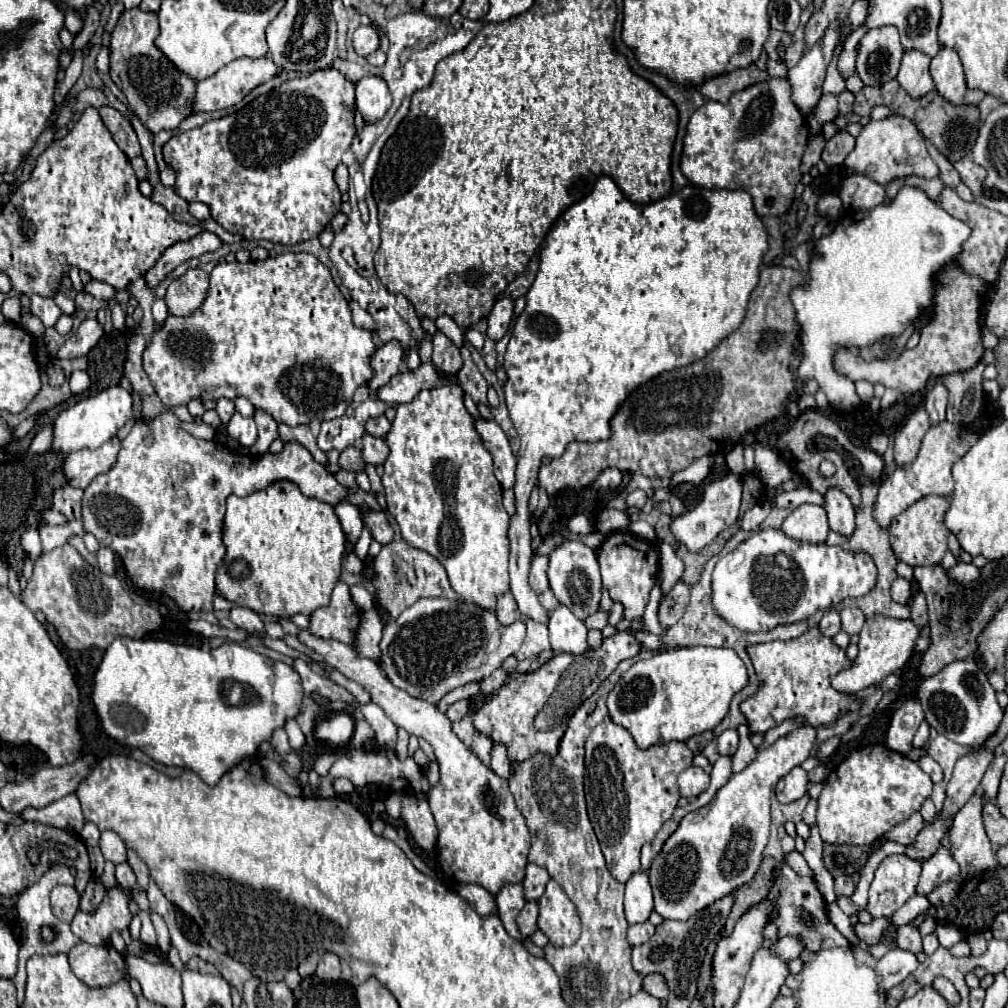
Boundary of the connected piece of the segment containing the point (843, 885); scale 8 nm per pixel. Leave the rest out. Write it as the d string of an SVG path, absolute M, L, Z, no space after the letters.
M841 875L841 877L837 877L837 881L835 881L835 891L837 891L839 897L843 897L843 895L853 895L853 891L855 891L855 881L853 881L853 877L851 877L851 875Z

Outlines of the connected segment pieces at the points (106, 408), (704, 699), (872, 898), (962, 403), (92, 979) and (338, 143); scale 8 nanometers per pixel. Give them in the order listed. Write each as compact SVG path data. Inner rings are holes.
M121 385L107 387L97 395L81 399L77 405L65 409L59 413L55 421L55 439L53 439L53 449L61 453L73 453L79 449L97 449L133 417L133 399L131 393L125 391Z
M703 645L677 647L637 661L609 693L607 709L611 719L633 735L637 747L647 749L713 731L729 713L733 695L747 685L747 667L733 649Z
M907 855L885 857L869 887L867 911L871 917L891 917L909 897L915 895L919 875L921 863Z
M979 361L975 367L967 371L941 377L943 385L949 389L947 421L957 425L969 425L979 417L983 405L983 389L981 389L983 369L985 363Z
M79 943L71 949L69 963L71 963L73 973L83 983L87 983L89 987L107 987L107 985L113 985L115 981L125 977L125 957L119 951L115 951L111 945L109 947L107 945L93 947L93 945L87 945L87 943Z
M333 67L321 69L307 77L295 77L295 79L281 83L281 87L275 87L273 91L257 97L255 101L251 101L249 105L245 105L241 111L237 111L233 115L221 117L217 121L209 121L199 129L191 129L187 133L181 133L181 135L169 139L163 145L163 157L175 169L175 175L177 175L175 191L189 203L193 203L193 201L205 203L211 209L211 217L229 233L241 233L245 239L267 239L267 241L281 243L281 245L297 245L311 237L317 237L327 227L327 223L341 211L343 201L341 201L341 191L333 179L333 171L341 163L341 155L349 149L349 145L355 137L353 117L355 117L355 83Z

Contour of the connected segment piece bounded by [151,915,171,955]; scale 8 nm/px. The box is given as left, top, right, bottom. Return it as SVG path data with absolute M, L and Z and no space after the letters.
M151 915L153 917L153 925L155 925L155 931L157 931L157 941L159 941L159 949L167 955L171 951L171 939L169 939L169 931L167 931L167 925L165 921L159 917L159 915Z

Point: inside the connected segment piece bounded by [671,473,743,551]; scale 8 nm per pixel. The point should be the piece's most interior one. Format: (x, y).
(719, 508)

